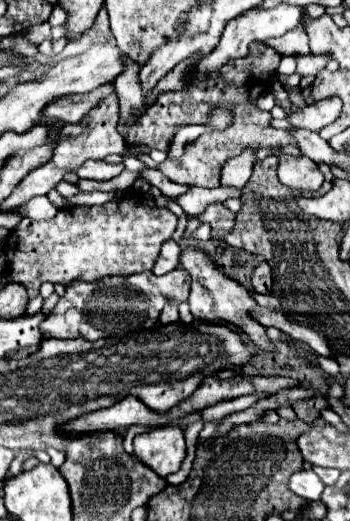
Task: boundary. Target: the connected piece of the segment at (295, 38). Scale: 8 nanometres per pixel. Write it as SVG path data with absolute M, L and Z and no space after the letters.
M300 24L290 30L288 34L284 34L282 38L272 38L266 40L268 46L272 46L274 50L278 50L284 56L308 56L310 48L308 48L308 36L304 34L304 30L300 28Z

